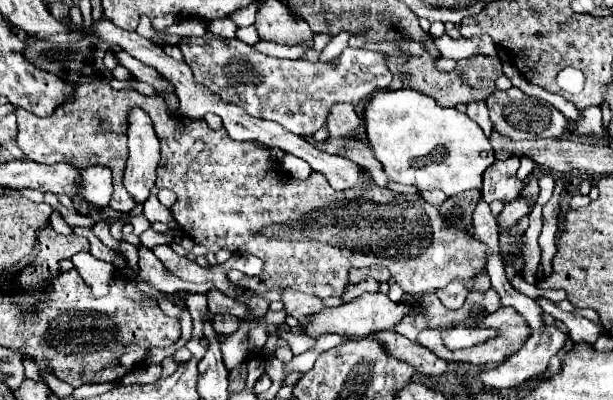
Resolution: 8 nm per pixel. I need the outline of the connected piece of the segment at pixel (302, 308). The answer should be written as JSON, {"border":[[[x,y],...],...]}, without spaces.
{"border":[[[282,292],[282,302],[284,302],[284,310],[290,316],[294,316],[302,326],[308,324],[308,318],[312,314],[318,314],[320,310],[324,310],[324,304],[320,298],[300,294],[300,292]]]}

